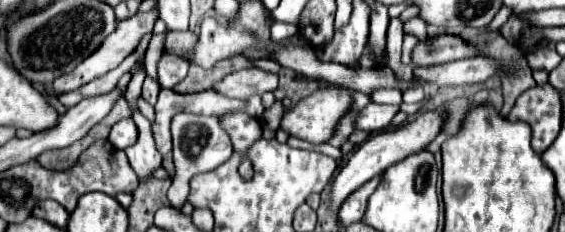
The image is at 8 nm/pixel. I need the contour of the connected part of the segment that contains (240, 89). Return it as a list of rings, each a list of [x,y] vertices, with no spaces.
[[[261,68],[237,70],[215,84],[215,90],[229,98],[251,98],[251,94],[263,96],[265,92],[273,92],[279,84],[279,76],[265,72]]]

